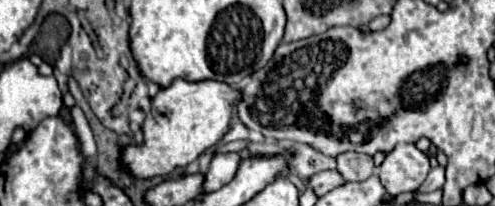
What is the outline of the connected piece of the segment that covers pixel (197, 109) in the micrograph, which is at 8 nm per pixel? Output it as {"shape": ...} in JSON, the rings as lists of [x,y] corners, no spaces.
{"shape":[[[175,79],[153,97],[153,107],[141,125],[143,143],[121,145],[119,163],[135,179],[169,175],[179,167],[187,167],[227,133],[229,121],[235,113],[235,101],[239,99],[239,91],[233,91],[229,85],[219,81],[189,83]]]}

